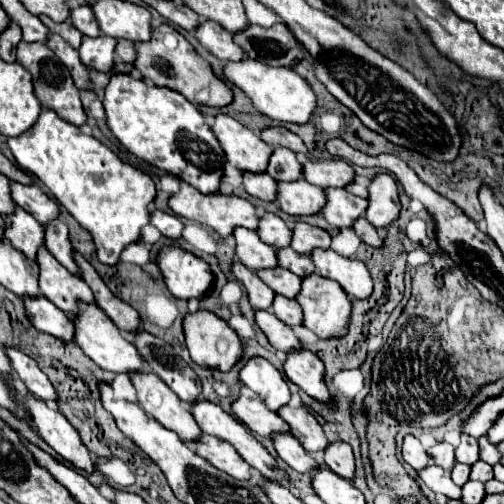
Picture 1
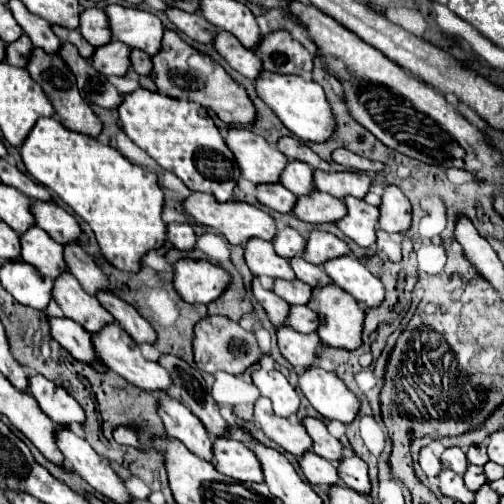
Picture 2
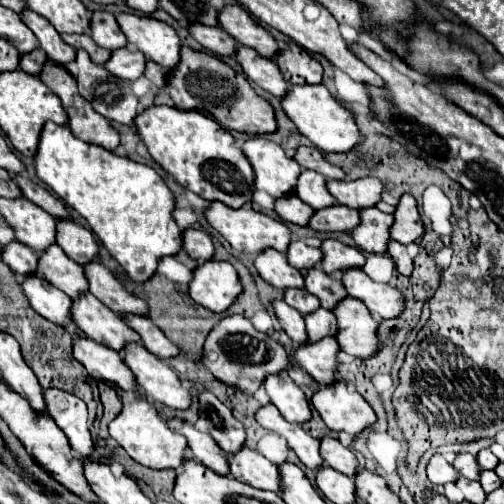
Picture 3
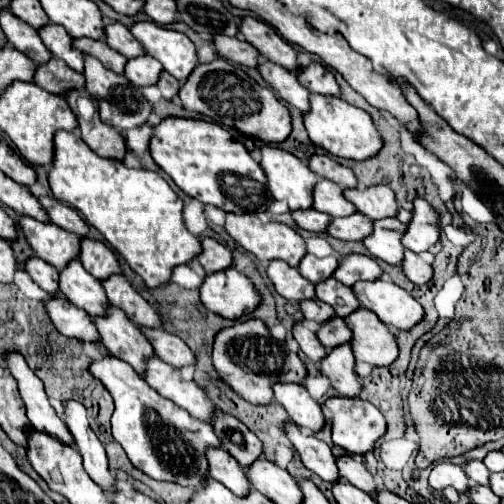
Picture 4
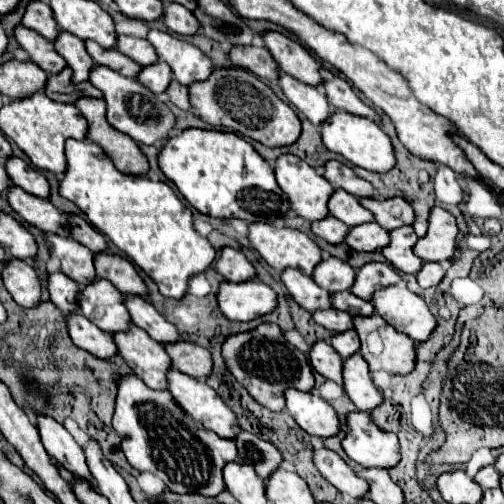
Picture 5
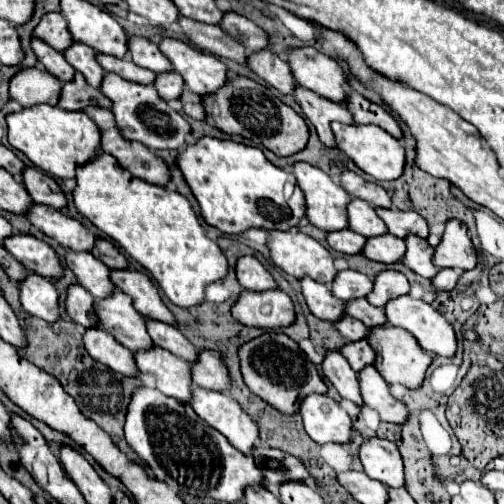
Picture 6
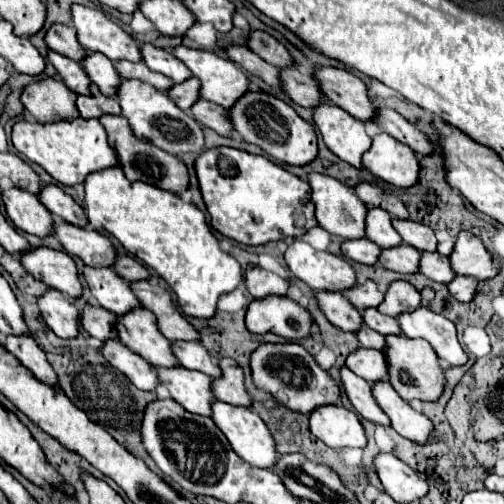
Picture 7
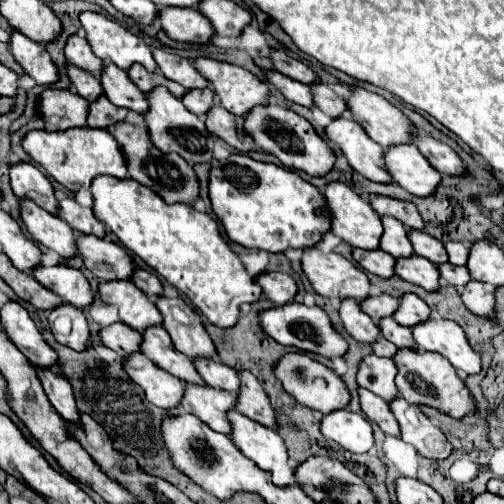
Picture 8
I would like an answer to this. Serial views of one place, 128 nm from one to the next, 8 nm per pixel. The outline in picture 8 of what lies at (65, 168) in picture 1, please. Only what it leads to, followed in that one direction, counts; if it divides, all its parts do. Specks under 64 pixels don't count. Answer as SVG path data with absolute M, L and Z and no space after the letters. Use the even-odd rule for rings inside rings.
M98 176L92 182L94 194L94 214L100 218L110 232L118 236L118 240L136 256L140 256L158 276L166 278L172 286L176 286L184 296L190 298L192 306L206 316L214 326L232 328L238 322L240 306L254 304L264 298L262 288L256 280L246 272L238 254L224 240L222 230L214 218L204 212L194 210L190 204L166 204L160 196L156 196L150 188L138 184L136 180L114 180L112 176Z

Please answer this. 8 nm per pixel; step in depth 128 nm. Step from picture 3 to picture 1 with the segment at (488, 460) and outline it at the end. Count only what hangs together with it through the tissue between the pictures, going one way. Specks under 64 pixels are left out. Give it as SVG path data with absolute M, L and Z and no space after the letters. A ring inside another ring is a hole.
M462 436L460 446L456 448L456 460L464 464L474 464L480 460L478 456L478 440L472 440L472 436Z

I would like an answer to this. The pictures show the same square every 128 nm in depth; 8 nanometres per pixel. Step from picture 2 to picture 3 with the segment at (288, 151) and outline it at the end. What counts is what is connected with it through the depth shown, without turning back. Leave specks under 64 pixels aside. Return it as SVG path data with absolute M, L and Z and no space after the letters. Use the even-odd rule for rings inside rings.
M300 146L298 152L296 152L296 156L294 156L294 160L296 160L302 168L320 172L320 174L326 176L328 180L344 180L344 178L346 178L344 170L338 168L338 166L334 166L334 164L330 164L330 162L322 156L322 152L320 152L318 148Z

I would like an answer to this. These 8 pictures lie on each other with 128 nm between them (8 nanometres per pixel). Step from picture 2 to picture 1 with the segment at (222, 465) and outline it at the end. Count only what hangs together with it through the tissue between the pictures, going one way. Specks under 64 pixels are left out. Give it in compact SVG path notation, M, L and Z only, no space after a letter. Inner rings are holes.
M204 434L200 440L190 444L190 448L198 456L202 456L210 464L214 464L218 470L230 474L236 480L250 480L252 478L250 464L244 462L244 458L236 452L236 448L232 448L226 440Z

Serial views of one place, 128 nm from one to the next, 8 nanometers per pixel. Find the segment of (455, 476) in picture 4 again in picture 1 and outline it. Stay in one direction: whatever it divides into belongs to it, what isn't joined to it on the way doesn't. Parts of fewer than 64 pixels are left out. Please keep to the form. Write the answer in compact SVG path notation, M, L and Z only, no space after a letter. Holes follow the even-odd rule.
M410 434L404 438L402 454L404 454L404 460L406 460L414 470L422 470L422 468L428 466L430 456L426 454L424 446L420 444L420 440L414 438L414 436L410 436Z

